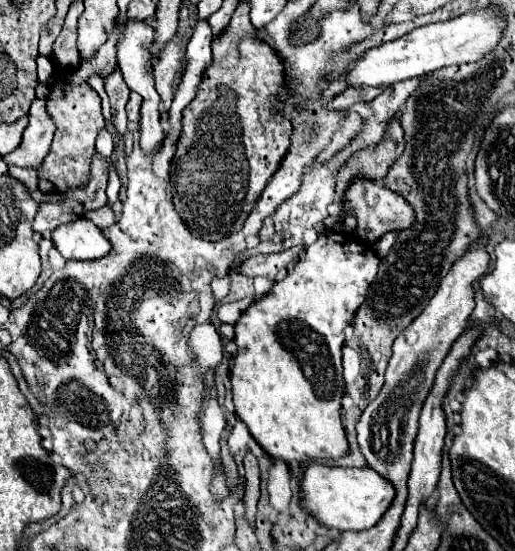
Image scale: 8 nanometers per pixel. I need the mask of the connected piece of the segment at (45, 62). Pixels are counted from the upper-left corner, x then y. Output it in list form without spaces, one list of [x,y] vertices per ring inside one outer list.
[[[39,55],[36,59],[38,82],[46,83],[48,78],[54,73],[54,66],[48,57]]]

